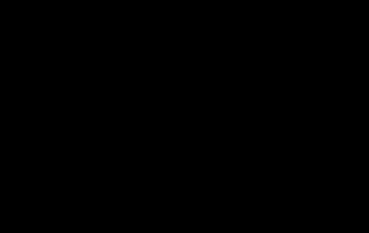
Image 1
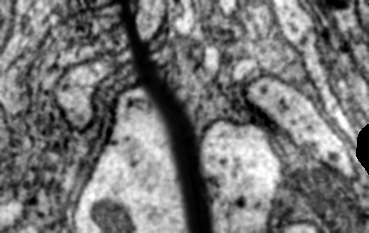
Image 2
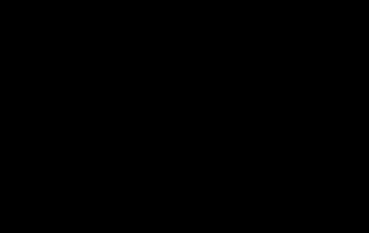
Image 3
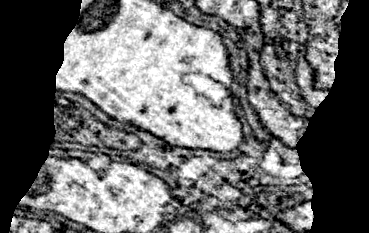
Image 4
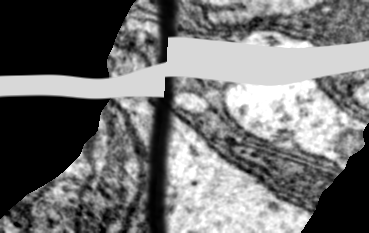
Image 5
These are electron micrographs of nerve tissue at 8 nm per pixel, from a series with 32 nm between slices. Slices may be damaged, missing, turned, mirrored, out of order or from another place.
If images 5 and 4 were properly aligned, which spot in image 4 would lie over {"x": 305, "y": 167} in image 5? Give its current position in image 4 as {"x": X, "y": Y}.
{"x": 72, "y": 139}

